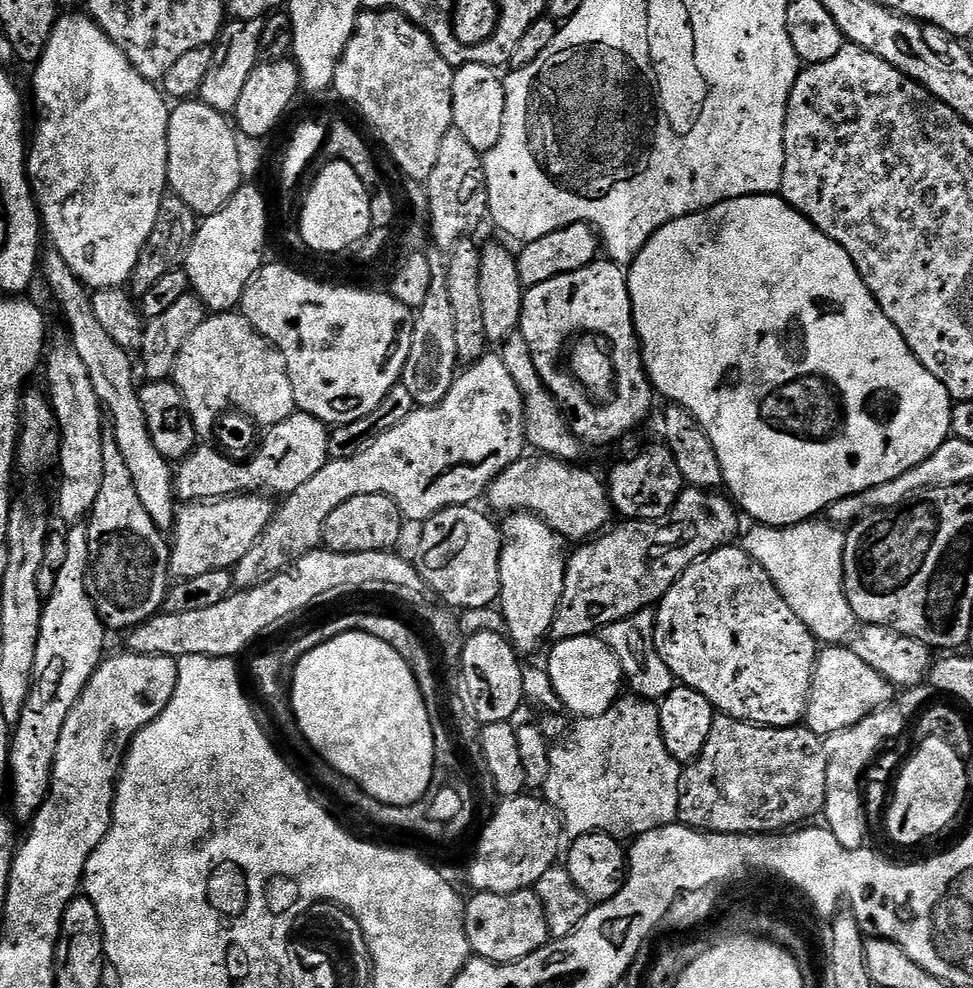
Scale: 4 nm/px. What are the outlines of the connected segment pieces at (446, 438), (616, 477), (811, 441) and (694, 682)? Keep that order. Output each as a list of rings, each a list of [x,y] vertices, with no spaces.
[[[485,354],[483,358],[476,361],[475,364],[467,365],[457,375],[453,385],[450,386],[449,393],[446,394],[442,402],[438,402],[432,408],[417,407],[402,422],[398,422],[398,426],[394,426],[394,430],[386,430],[386,434],[382,434],[382,438],[378,438],[370,446],[366,446],[366,450],[362,450],[358,454],[354,454],[354,458],[338,458],[337,460],[329,460],[326,466],[322,466],[322,470],[318,470],[318,474],[314,474],[314,478],[309,478],[302,486],[298,486],[298,490],[289,492],[287,496],[279,501],[278,507],[272,513],[272,521],[264,528],[264,532],[250,546],[250,550],[246,554],[242,554],[242,558],[236,563],[236,567],[231,569],[232,579],[237,589],[253,588],[262,582],[266,582],[270,578],[274,578],[280,572],[287,570],[294,562],[298,562],[298,558],[302,558],[302,554],[312,552],[315,548],[321,547],[320,527],[326,522],[326,518],[330,518],[331,512],[342,506],[342,502],[350,502],[350,498],[361,496],[362,494],[382,494],[386,498],[390,498],[398,506],[401,517],[405,521],[417,520],[423,522],[430,519],[434,513],[441,512],[444,508],[459,508],[461,506],[471,505],[472,500],[476,500],[485,495],[488,491],[488,485],[492,483],[494,478],[498,478],[498,474],[502,474],[504,468],[509,468],[512,463],[519,460],[526,452],[526,437],[524,435],[524,399],[522,398],[518,386],[514,386],[514,378],[510,378],[510,373],[506,371],[506,362],[502,362],[499,355]]]
[[[656,442],[653,448],[632,456],[629,460],[620,460],[606,476],[608,497],[612,500],[613,509],[621,512],[624,520],[647,520],[659,522],[667,516],[668,511],[678,502],[685,490],[685,482],[674,463],[674,454],[665,448],[663,443]]]
[[[779,194],[743,196],[733,200],[723,200],[718,206],[704,208],[700,212],[683,216],[666,226],[662,226],[652,235],[646,242],[646,246],[632,261],[626,275],[628,289],[630,290],[634,326],[644,354],[644,369],[648,372],[648,379],[652,381],[653,389],[659,395],[661,392],[668,399],[668,402],[671,402],[675,407],[687,410],[702,426],[702,430],[710,438],[710,442],[714,446],[714,454],[718,454],[718,462],[722,466],[722,474],[724,475],[723,487],[726,489],[727,495],[734,501],[735,507],[743,515],[745,512],[752,519],[752,522],[757,525],[769,528],[788,528],[791,524],[803,524],[811,521],[813,518],[819,517],[816,516],[819,512],[820,515],[827,513],[828,507],[842,498],[865,492],[874,486],[882,486],[882,482],[890,482],[894,478],[898,478],[898,474],[906,474],[906,470],[910,470],[910,466],[918,466],[918,462],[930,458],[930,454],[934,454],[934,450],[938,450],[938,446],[942,446],[942,442],[946,442],[952,436],[954,401],[952,395],[946,390],[946,386],[942,386],[942,382],[938,382],[938,378],[934,378],[934,374],[930,374],[930,370],[926,370],[926,366],[922,366],[922,362],[918,362],[918,358],[912,353],[910,346],[906,346],[906,338],[902,338],[898,326],[894,326],[894,322],[890,322],[890,318],[886,318],[886,314],[882,314],[878,302],[870,294],[866,282],[858,274],[850,254],[846,254],[846,250],[842,250],[842,246],[838,246],[838,242],[834,242],[829,236],[819,232],[802,213],[794,210],[784,201],[784,197]]]
[[[732,547],[717,548],[703,560],[697,560],[696,563],[691,564],[673,582],[667,594],[660,599],[659,605],[655,609],[656,649],[662,662],[666,662],[666,666],[672,671],[673,677],[683,687],[698,690],[698,694],[705,696],[717,713],[733,716],[735,720],[744,720],[748,724],[763,724],[765,728],[795,728],[803,721],[804,711],[808,705],[812,671],[818,655],[818,641],[812,631],[804,625],[802,618],[798,618],[798,614],[794,614],[794,610],[790,610],[790,606],[784,601],[782,594],[766,574],[766,570],[762,570],[762,566],[758,562],[754,562],[754,558],[750,558],[743,547]]]

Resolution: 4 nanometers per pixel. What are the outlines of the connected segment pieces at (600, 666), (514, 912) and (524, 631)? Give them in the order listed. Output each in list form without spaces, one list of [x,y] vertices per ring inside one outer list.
[[[599,635],[558,640],[551,646],[553,648],[548,656],[548,680],[552,683],[557,698],[573,712],[573,717],[606,714],[606,710],[610,710],[610,706],[621,699],[620,684],[622,688],[625,683],[624,671],[618,658]]]
[[[523,888],[514,894],[478,892],[469,897],[464,905],[466,938],[479,959],[492,964],[513,964],[549,943],[546,916],[533,889]]]
[[[514,512],[499,521],[500,529],[500,599],[498,609],[508,623],[507,639],[517,653],[532,652],[551,633],[552,623],[564,589],[566,552],[560,549],[561,541],[539,517],[528,512]]]

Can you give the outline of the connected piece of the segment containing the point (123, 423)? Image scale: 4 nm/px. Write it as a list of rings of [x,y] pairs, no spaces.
[[[48,250],[43,253],[42,256],[42,280],[48,283],[48,288],[52,291],[52,296],[56,299],[56,304],[60,307],[60,312],[64,315],[64,320],[68,323],[68,336],[67,339],[70,341],[73,350],[78,354],[78,358],[82,358],[82,363],[86,366],[86,374],[90,374],[90,382],[94,382],[94,394],[98,394],[103,411],[110,417],[110,435],[118,442],[118,450],[122,450],[122,458],[126,458],[126,467],[130,469],[130,478],[134,478],[134,490],[138,490],[138,498],[142,501],[142,506],[146,506],[146,514],[150,514],[150,518],[154,518],[156,527],[161,530],[171,529],[172,525],[176,522],[176,510],[178,507],[178,497],[174,487],[174,468],[169,461],[162,458],[162,454],[158,454],[158,450],[154,446],[154,442],[150,442],[150,432],[146,430],[146,416],[142,414],[142,404],[140,402],[140,393],[138,391],[138,380],[132,377],[132,364],[134,368],[134,360],[130,357],[129,349],[118,346],[118,342],[114,342],[114,338],[110,338],[110,334],[106,334],[106,330],[102,330],[102,326],[98,323],[98,318],[94,315],[94,308],[92,306],[92,298],[89,289],[84,287],[84,284],[76,277],[74,270],[70,270],[70,266],[66,266],[64,259],[59,256],[55,250]]]

